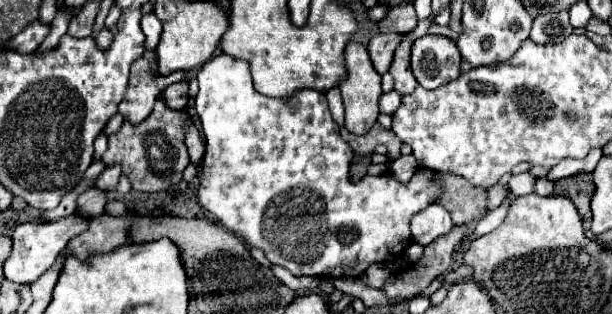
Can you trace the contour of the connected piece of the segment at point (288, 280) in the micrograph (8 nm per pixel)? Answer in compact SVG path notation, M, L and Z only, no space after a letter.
M272 265L271 268L275 277L277 277L283 284L287 287L298 291L298 292L306 292L315 290L319 286L319 278L318 277L310 277L310 276L293 276L287 269L278 266Z

